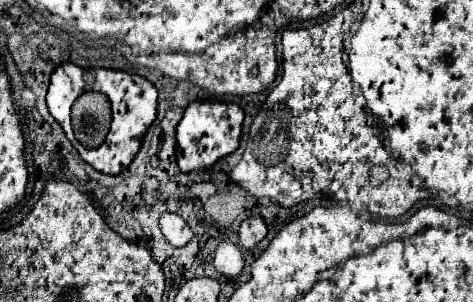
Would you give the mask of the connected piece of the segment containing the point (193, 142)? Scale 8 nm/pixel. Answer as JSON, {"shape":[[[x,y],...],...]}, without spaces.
{"shape":[[[192,102],[184,118],[178,124],[176,136],[176,162],[182,172],[192,170],[208,170],[220,158],[232,154],[240,144],[244,112],[238,104],[224,104],[224,102]]]}

